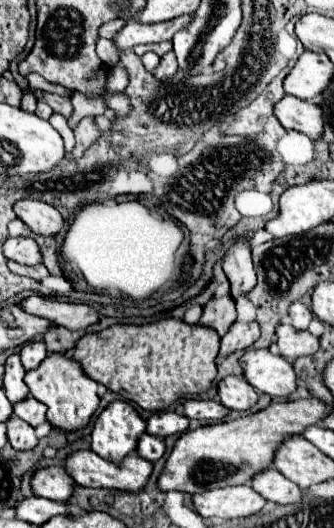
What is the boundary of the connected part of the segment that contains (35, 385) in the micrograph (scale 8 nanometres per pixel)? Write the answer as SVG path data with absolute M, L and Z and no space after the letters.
M50 354L36 370L26 372L24 382L30 390L30 396L48 406L46 418L52 424L52 428L58 428L62 432L74 432L74 430L82 430L84 426L88 426L88 422L100 402L100 398L96 394L98 384L92 382L80 370L78 362L74 362L66 354Z

